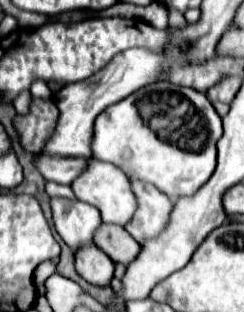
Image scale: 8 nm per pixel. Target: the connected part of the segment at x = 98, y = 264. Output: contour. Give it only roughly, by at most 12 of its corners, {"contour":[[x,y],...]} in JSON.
{"contour":[[97,245],[75,251],[75,269],[91,285],[105,287],[113,261]]}

